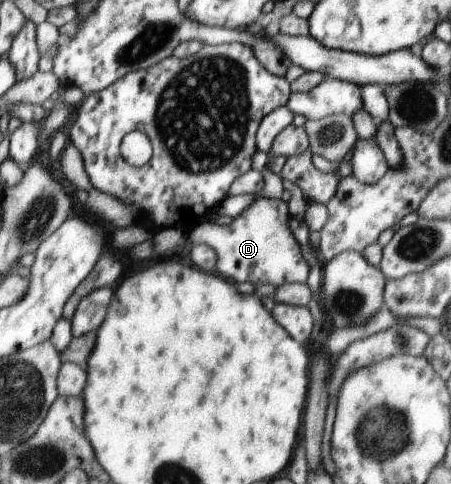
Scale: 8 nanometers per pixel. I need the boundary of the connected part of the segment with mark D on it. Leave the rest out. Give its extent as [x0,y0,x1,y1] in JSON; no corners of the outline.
[189,198,309,286]

